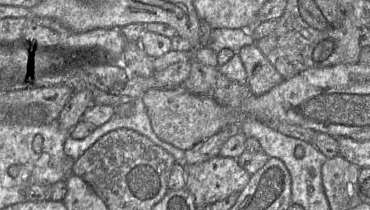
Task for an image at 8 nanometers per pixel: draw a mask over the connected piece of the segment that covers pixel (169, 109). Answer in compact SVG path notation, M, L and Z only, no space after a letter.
M182 87L152 88L143 93L141 99L156 135L161 140L184 151L220 130L236 124L236 114L230 109L220 105L210 96L196 95Z

